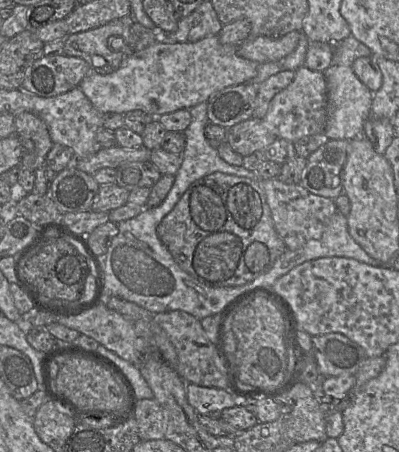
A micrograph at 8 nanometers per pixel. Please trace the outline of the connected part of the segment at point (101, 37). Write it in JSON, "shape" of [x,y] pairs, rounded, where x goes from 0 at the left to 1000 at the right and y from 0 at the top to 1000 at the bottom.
{"shape":[[[303,42],[281,44],[251,60],[173,75],[160,86],[160,119],[211,131],[228,157],[256,166],[288,159],[316,124],[268,100],[276,80],[306,80],[311,55]]]}

